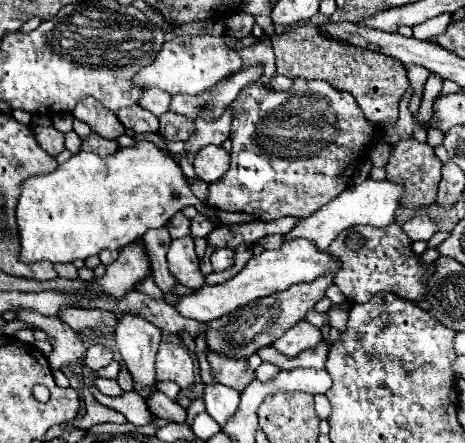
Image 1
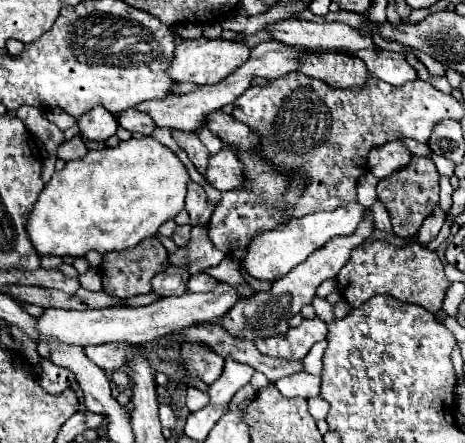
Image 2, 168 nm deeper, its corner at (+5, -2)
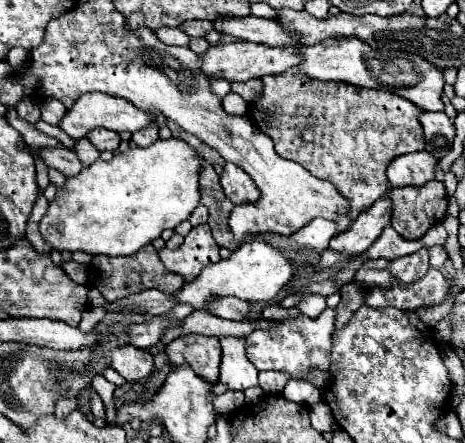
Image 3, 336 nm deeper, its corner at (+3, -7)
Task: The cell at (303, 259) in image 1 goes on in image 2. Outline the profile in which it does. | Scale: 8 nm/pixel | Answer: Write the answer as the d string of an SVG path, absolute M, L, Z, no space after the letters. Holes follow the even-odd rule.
M218 282L212 292L206 294L194 294L184 292L182 296L168 296L160 298L150 306L142 308L100 308L100 310L56 310L48 308L38 318L38 332L42 336L58 338L66 344L76 346L92 346L92 344L106 344L106 342L130 342L130 344L146 344L156 338L162 338L162 334L172 334L176 330L182 330L192 324L210 322L220 316L224 316L236 302L242 300L242 294L238 288Z

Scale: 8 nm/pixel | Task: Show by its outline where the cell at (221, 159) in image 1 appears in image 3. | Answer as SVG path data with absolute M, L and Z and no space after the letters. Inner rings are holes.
M226 163L224 173L220 177L220 183L222 183L226 197L234 205L256 203L260 199L260 191L258 191L256 183L250 179L250 175L246 175L240 167L236 167L232 163Z

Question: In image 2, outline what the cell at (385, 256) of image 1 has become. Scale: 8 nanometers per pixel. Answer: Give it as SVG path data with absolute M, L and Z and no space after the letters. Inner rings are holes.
M368 238L368 242L362 242L362 246L356 246L352 250L348 264L336 276L336 284L338 292L352 308L362 306L368 298L376 294L388 294L402 302L418 304L428 312L440 310L442 296L448 288L442 262L434 250L428 250L418 242L412 242L408 246L394 246L380 238Z

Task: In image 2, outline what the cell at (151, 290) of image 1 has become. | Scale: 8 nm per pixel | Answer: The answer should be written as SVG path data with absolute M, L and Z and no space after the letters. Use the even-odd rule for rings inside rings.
M146 238L146 242L140 242L134 246L134 250L120 250L120 252L110 252L104 256L100 264L100 274L102 274L102 286L108 294L114 294L118 298L132 298L136 294L150 294L152 284L150 280L162 272L168 264L168 252L164 250L162 242L158 238Z

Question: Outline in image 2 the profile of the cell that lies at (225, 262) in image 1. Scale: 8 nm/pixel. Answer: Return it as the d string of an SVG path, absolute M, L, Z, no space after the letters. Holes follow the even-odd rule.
M194 226L188 246L178 248L170 256L172 264L178 264L178 266L188 264L190 274L204 272L208 266L218 266L222 260L224 260L224 252L220 252L210 244L206 226Z

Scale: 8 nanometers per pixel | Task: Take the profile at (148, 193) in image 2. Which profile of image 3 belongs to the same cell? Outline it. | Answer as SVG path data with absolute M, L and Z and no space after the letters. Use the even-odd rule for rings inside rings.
M170 137L170 139L158 139L158 141L152 143L150 147L130 147L130 149L126 149L124 153L112 157L112 161L102 161L102 159L98 159L98 161L92 163L90 167L84 167L76 177L66 179L64 189L60 189L60 191L56 193L56 199L50 203L46 215L40 219L40 225L38 225L38 227L40 227L40 233L42 233L42 237L44 237L54 249L58 249L58 251L70 251L70 253L74 253L74 251L86 251L86 253L90 253L90 255L100 255L100 253L102 253L102 255L112 255L112 257L118 257L118 255L132 255L132 253L136 253L140 247L144 247L144 245L152 243L156 237L160 237L160 233L162 233L164 229L174 229L178 223L186 221L186 219L192 215L192 211L194 211L194 209L198 207L198 203L200 203L200 185L198 185L200 171L202 171L202 155L200 155L194 147L190 147L186 141L174 139L174 137Z

